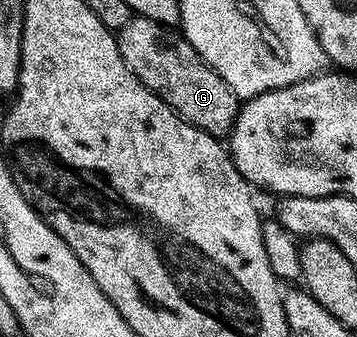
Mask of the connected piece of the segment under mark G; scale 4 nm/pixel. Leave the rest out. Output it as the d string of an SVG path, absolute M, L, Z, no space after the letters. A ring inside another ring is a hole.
M133 16L116 34L116 43L122 52L122 60L126 60L126 64L134 72L134 76L138 76L141 84L153 90L175 114L185 118L190 125L196 126L216 138L223 139L225 136L231 135L232 125L236 123L241 103L226 84L226 80L222 80L222 76L218 76L216 69L207 66L196 55L194 48L183 36L176 32L166 32L166 27L154 20Z

